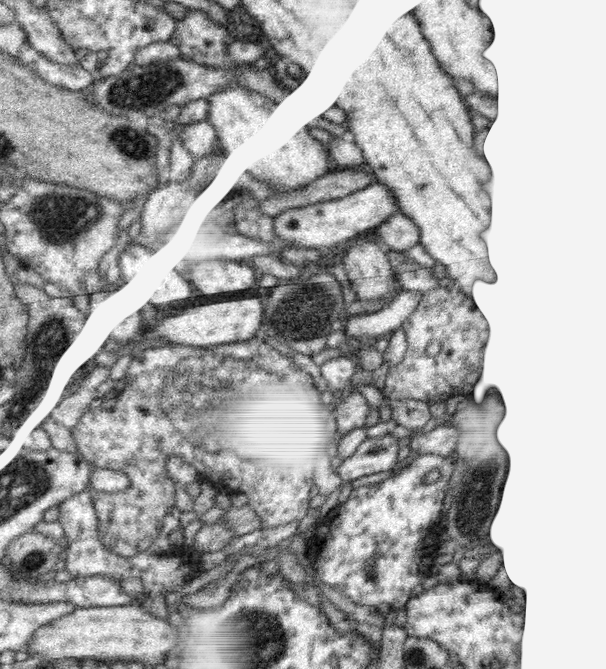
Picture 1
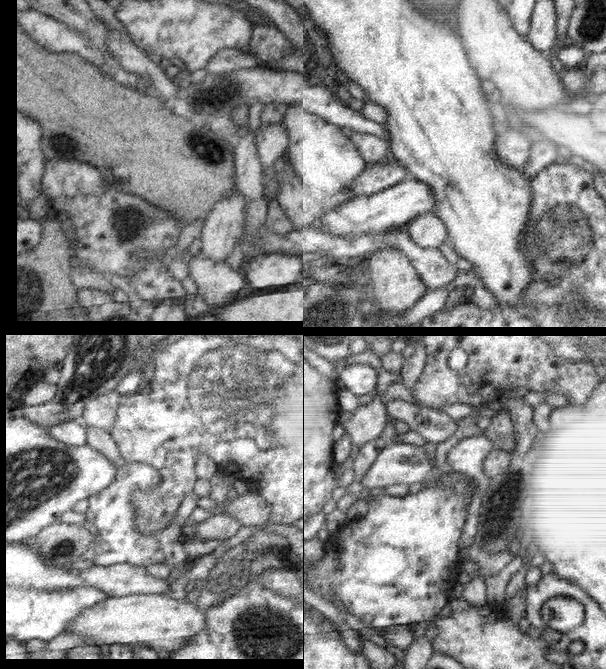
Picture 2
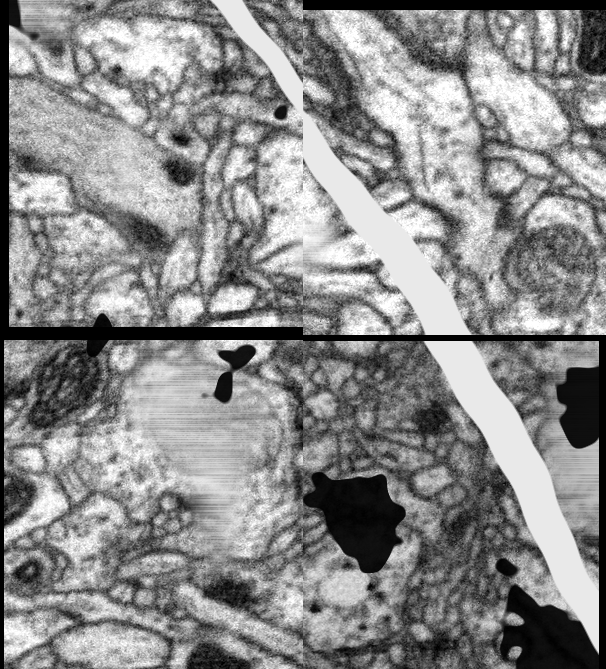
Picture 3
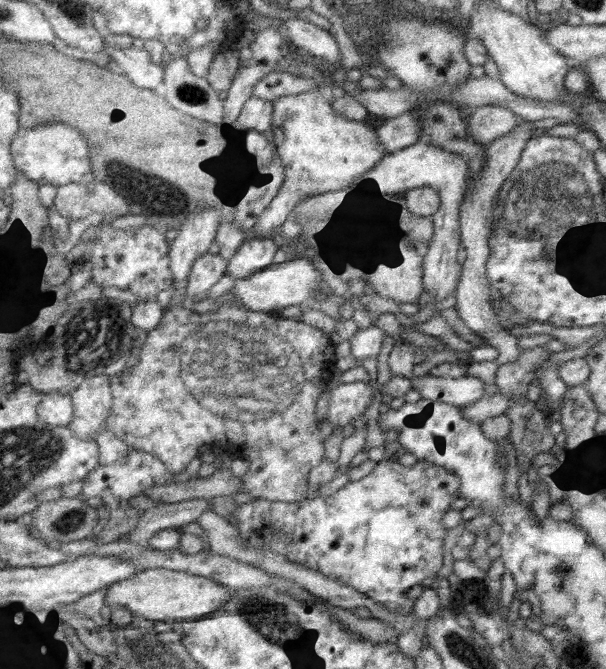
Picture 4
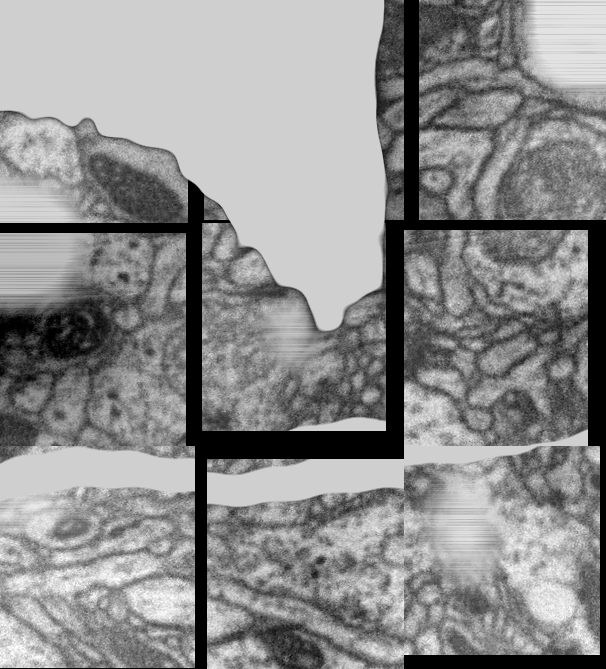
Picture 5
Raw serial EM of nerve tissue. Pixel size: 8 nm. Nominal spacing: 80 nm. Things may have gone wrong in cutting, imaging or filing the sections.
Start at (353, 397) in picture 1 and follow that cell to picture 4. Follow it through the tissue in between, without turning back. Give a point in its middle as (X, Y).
(349, 401)

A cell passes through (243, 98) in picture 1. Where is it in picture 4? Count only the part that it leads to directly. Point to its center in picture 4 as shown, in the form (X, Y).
(322, 152)

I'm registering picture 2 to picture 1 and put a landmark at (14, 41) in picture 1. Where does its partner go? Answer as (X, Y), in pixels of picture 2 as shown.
(86, 42)

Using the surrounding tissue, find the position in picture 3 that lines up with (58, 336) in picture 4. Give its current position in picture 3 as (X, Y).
(33, 382)

